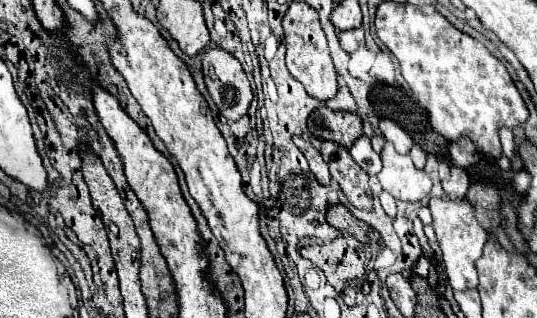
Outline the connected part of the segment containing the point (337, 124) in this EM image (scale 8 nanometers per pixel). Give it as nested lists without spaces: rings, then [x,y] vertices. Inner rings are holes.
[[[319,106],[311,112],[307,122],[309,132],[319,140],[331,140],[345,148],[351,148],[353,142],[363,136],[363,124],[355,112],[333,112],[325,106]]]

